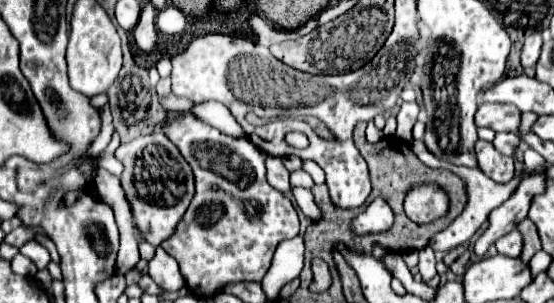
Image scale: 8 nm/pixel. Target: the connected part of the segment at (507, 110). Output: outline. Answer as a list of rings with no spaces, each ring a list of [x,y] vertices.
[[[481,103],[475,113],[477,127],[491,127],[493,131],[513,131],[519,127],[519,109],[513,105],[499,103]]]

